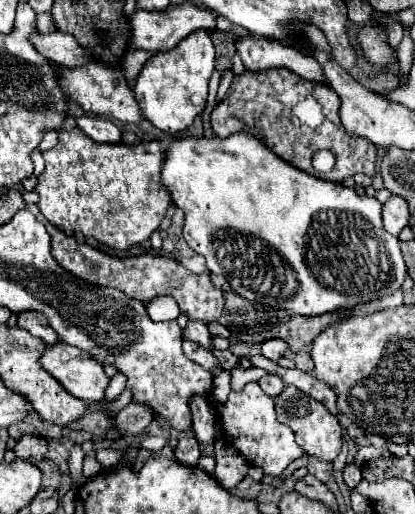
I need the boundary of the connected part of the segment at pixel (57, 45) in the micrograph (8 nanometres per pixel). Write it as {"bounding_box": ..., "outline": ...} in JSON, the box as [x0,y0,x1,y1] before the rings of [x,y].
{"bounding_box":[31,31,93,67],"outline":[[[55,31],[51,35],[31,37],[31,41],[39,53],[45,53],[45,57],[65,67],[79,67],[93,59],[89,51],[83,45],[79,45],[79,41],[69,33]]]}

